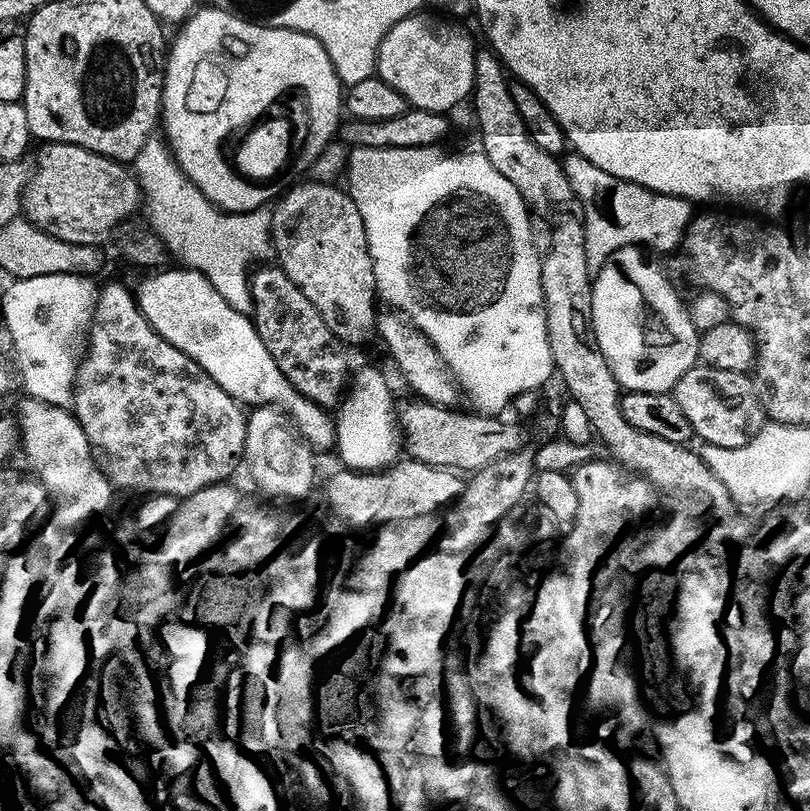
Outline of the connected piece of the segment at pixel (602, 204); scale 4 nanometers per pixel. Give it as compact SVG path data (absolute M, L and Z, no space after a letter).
M575 154L565 155L562 163L566 178L584 207L589 268L601 268L608 256L620 248L647 246L649 249L657 248L660 252L668 252L671 248L681 247L688 223L694 215L693 205L689 201L614 178L614 174L598 170L594 162Z

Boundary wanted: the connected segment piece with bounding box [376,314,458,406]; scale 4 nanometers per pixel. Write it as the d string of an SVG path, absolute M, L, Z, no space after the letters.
M388 314L392 316L377 315L376 332L384 339L392 360L396 363L398 371L404 375L404 380L413 388L415 395L421 400L428 400L432 404L445 406L455 405L456 392L458 396L458 381L448 368L446 361L438 354L438 350L413 326L412 321L403 314Z

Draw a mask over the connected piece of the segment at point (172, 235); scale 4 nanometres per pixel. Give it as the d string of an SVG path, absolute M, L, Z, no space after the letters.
M156 134L148 139L142 150L138 150L134 175L140 183L146 212L148 208L147 223L162 238L169 253L175 259L177 256L181 265L203 272L234 310L251 313L250 269L257 262L267 261L264 259L274 252L272 212L267 207L257 208L254 212L223 212L214 207L202 190L186 178L184 171L176 165L172 149Z

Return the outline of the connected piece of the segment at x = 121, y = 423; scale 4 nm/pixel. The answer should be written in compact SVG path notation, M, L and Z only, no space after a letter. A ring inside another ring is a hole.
M108 284L99 289L96 297L96 308L93 310L91 327L86 335L86 347L80 357L80 363L76 365L76 384L72 388L72 403L70 411L76 417L77 422L86 430L86 438L90 442L92 451L96 453L96 458L100 469L106 474L108 481L112 483L113 489L124 492L137 492L137 497L154 496L156 494L170 494L177 498L193 496L198 494L198 490L209 488L215 484L222 484L231 481L232 475L236 472L236 467L242 464L244 459L244 443L246 442L246 412L239 400L235 400L194 358L182 354L178 346L166 342L162 336L144 317L139 308L139 302L134 295L133 289L128 289L124 284Z

